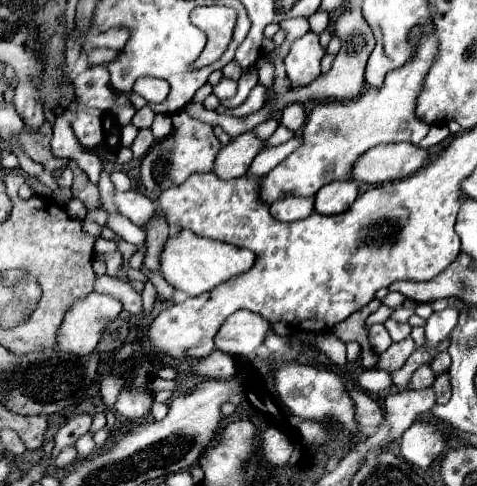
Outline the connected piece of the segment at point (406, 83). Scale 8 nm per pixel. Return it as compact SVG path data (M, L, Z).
M426 23L422 27L414 27L408 39L414 49L412 59L406 61L402 67L390 71L382 87L368 87L356 99L324 101L312 109L308 123L302 131L302 145L294 153L290 153L282 163L278 163L268 175L264 175L262 199L266 203L274 203L276 199L292 193L312 197L318 193L320 187L328 185L330 181L348 179L354 161L374 145L398 141L418 145L426 137L430 125L422 123L416 117L414 109L424 79L432 67L432 61L436 61L438 57L438 37L432 25Z

